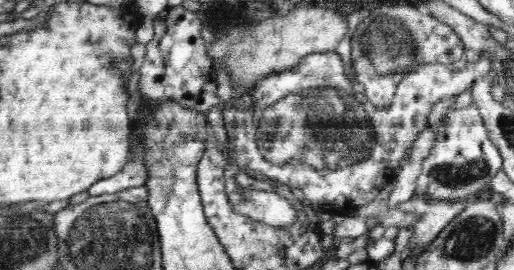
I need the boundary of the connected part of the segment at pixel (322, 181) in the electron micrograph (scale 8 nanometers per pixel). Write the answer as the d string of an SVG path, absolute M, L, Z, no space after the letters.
M336 51L313 53L296 67L257 81L256 88L249 91L249 95L253 96L250 109L238 112L232 108L222 110L228 143L232 149L232 156L229 158L227 148L221 147L227 159L224 180L229 204L233 204L231 208L255 221L271 225L271 221L265 221L265 215L257 215L255 209L251 209L253 203L239 205L243 203L243 199L247 199L244 193L250 191L242 191L238 187L235 175L244 169L253 169L277 180L279 184L301 189L311 206L319 207L329 215L353 216L361 207L377 199L387 183L395 180L400 167L406 162L407 149L412 147L419 133L428 127L427 117L431 113L431 107L447 97L463 93L475 81L489 74L495 58L491 58L489 54L479 54L479 61L468 63L461 71L453 71L448 65L435 63L417 67L415 71L405 74L397 85L393 101L386 112L383 112L383 107L373 105L364 93L351 92L351 75L345 75L347 69Z

